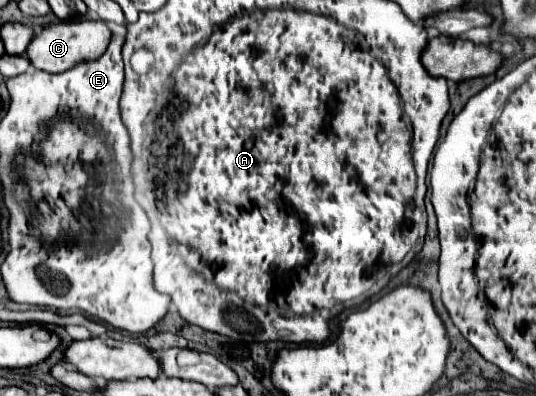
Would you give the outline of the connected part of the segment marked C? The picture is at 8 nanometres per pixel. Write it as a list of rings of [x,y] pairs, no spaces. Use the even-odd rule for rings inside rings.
[[[85,20],[85,22],[51,22],[51,24],[43,24],[41,32],[37,32],[31,38],[25,54],[31,62],[31,66],[35,66],[39,70],[65,72],[81,60],[99,58],[105,52],[109,38],[111,38],[111,30],[103,22],[89,22],[89,20]]]

